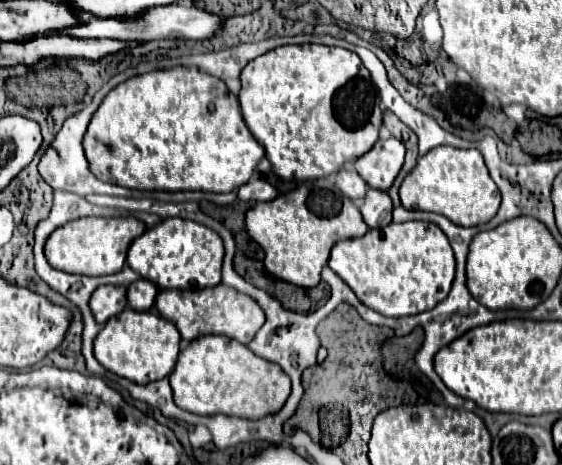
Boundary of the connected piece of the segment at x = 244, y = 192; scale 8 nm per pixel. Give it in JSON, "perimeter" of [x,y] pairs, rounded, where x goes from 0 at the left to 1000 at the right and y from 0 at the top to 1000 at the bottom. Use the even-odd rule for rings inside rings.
{"perimeter":[[[452,378],[448,387],[441,387],[441,396],[431,396],[423,404],[423,426],[434,430],[434,434],[441,434],[441,430],[477,434],[477,430],[488,430],[491,422],[495,422],[491,404],[480,391],[459,383],[459,378]]]}

